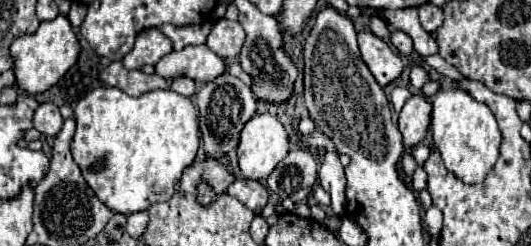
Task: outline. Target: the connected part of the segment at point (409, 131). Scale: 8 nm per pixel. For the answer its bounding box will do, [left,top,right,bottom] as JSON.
[398,95,430,175]

